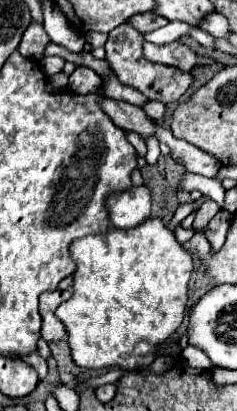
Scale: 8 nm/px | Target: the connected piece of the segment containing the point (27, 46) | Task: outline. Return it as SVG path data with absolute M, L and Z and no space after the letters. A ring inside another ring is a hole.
M33 22L25 34L23 34L23 40L19 44L19 52L25 56L25 58L31 58L35 62L39 62L43 58L43 52L45 52L45 46L49 44L49 36L45 34L43 26Z

